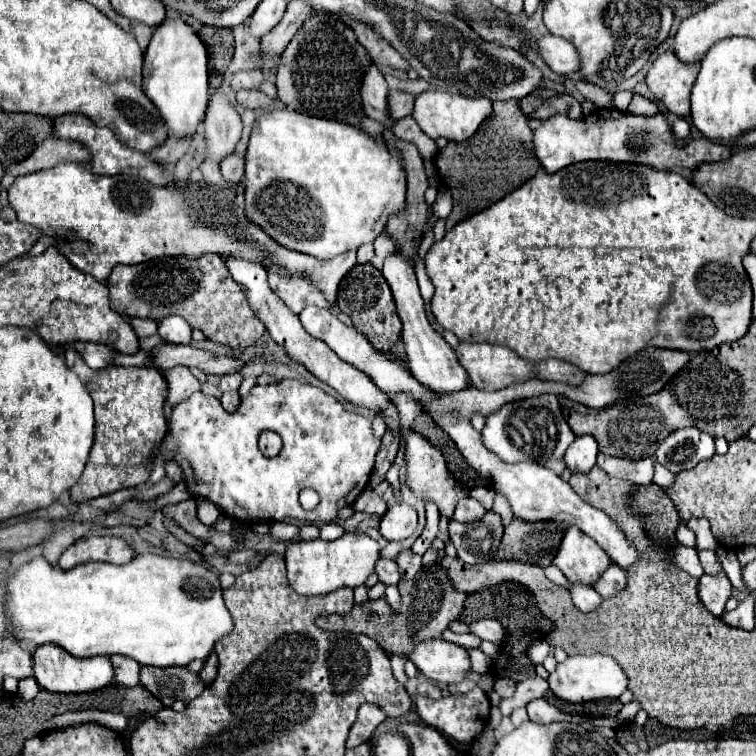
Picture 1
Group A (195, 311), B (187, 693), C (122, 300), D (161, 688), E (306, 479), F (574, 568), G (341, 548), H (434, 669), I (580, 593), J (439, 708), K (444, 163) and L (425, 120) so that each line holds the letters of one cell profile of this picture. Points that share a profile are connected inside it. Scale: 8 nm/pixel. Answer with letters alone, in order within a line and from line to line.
A C
B D
E
F
G
H
I
J
K
L

